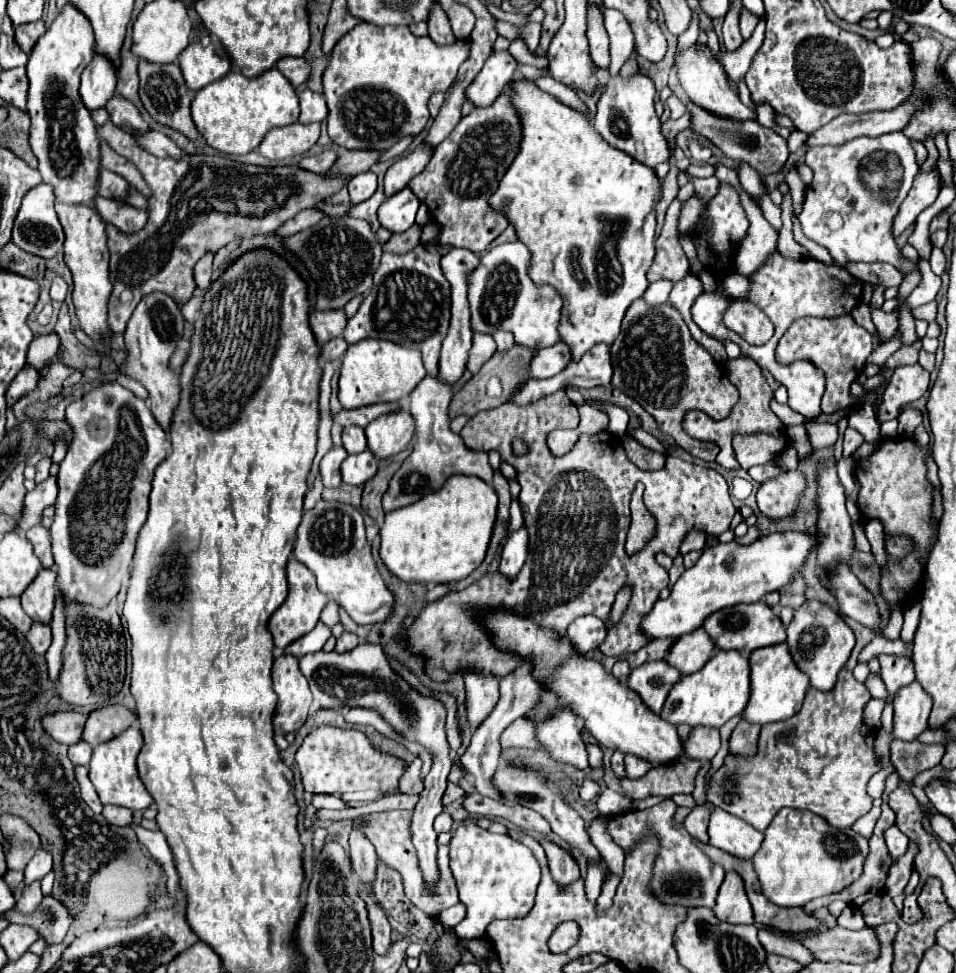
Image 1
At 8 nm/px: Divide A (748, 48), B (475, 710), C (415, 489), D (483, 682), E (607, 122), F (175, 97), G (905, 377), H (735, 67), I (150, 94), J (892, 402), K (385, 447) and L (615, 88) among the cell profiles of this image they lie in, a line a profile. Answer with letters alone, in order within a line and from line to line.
A H
B D
C
E L
F I
G J
K

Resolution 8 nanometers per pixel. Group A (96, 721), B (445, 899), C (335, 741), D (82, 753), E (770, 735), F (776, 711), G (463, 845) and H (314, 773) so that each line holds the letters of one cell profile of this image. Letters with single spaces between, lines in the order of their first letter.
A
B
C H
D
E
F
G

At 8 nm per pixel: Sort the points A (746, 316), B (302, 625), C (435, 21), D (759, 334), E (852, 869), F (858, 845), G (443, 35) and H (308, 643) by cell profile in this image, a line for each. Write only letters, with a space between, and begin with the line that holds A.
A D
B
C G
E F
H

